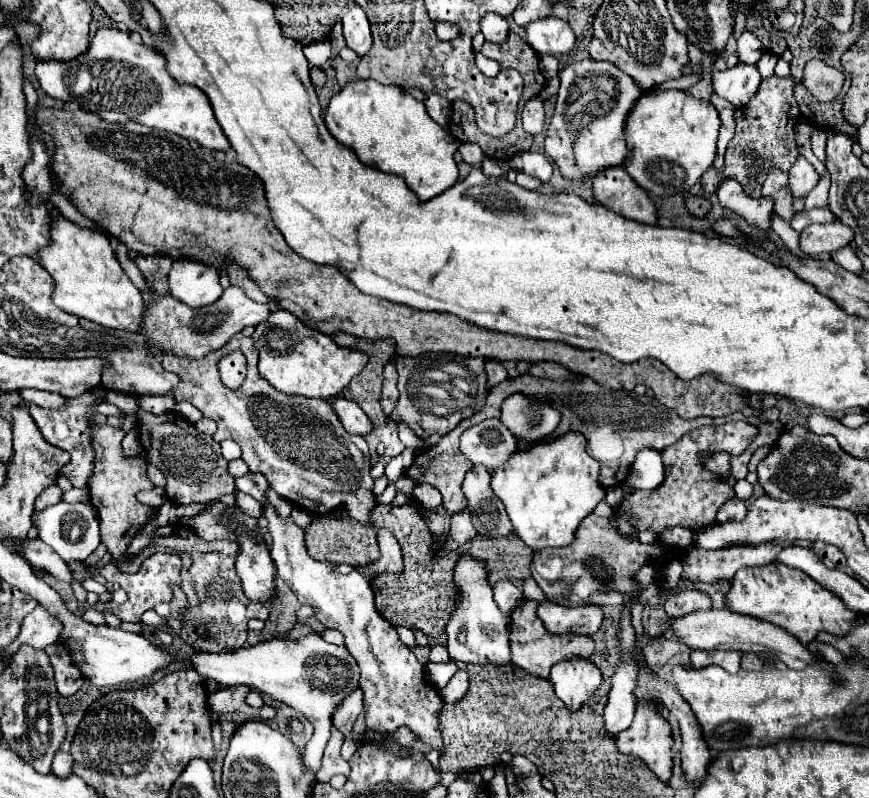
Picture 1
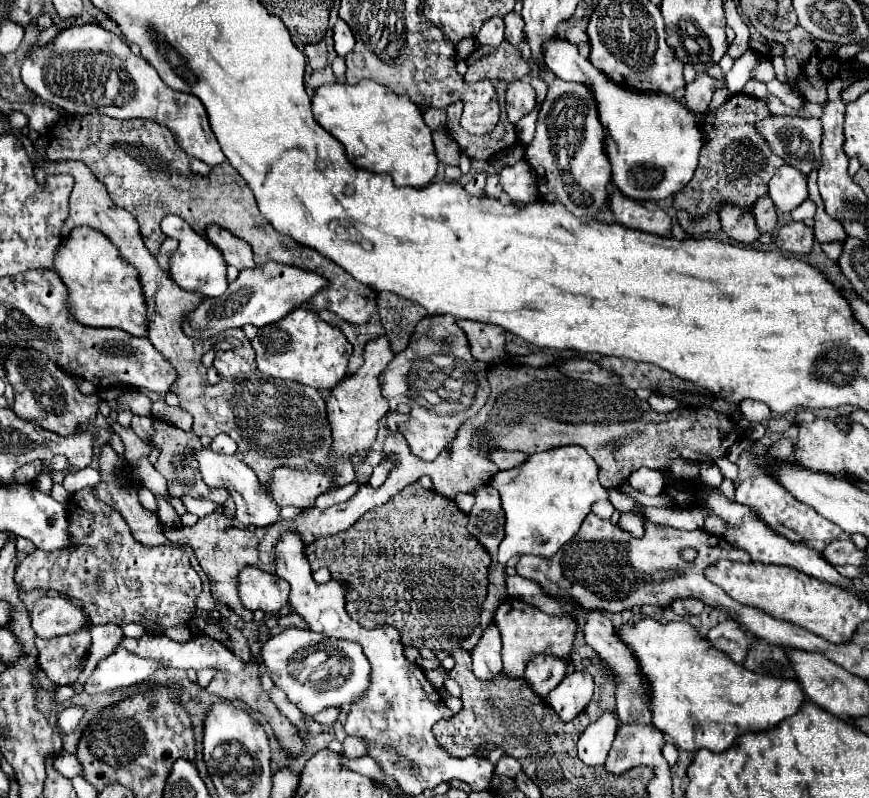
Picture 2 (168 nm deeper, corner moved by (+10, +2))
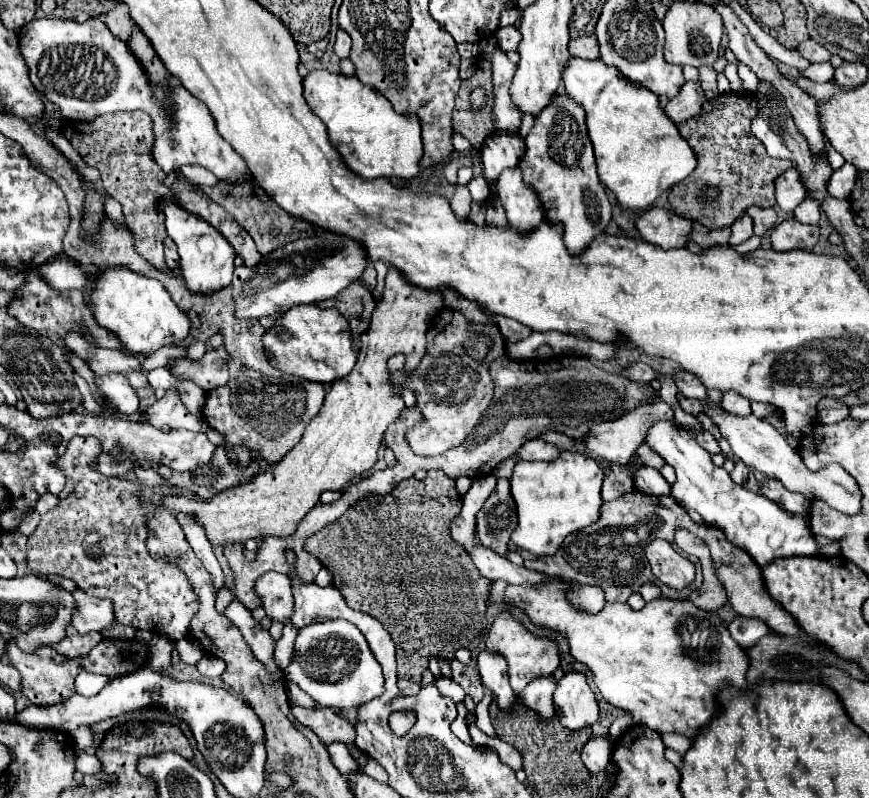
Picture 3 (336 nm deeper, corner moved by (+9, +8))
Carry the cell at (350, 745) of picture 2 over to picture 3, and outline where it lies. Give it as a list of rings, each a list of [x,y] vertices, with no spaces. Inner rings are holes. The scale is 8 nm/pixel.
[[[292,707],[292,715],[298,723],[312,729],[318,739],[326,745],[330,743],[354,743],[354,725],[346,721],[342,715],[338,715],[334,709],[306,709],[306,707]]]

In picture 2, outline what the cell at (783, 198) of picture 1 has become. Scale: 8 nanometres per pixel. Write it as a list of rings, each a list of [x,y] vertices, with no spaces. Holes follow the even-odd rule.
[[[763,195],[761,199],[757,199],[751,213],[753,213],[761,233],[771,233],[777,227],[777,211],[775,211],[773,201],[769,199],[769,195]]]

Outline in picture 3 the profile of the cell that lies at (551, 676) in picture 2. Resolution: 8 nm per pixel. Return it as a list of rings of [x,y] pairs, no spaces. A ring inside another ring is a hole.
[[[540,677],[540,679],[530,681],[530,685],[518,697],[522,705],[536,711],[542,721],[550,721],[556,715],[554,705],[552,705],[554,689],[556,689],[554,677]]]

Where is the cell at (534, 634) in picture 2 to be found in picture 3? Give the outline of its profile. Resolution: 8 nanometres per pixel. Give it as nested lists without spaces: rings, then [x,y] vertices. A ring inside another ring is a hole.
[[[502,613],[492,629],[490,629],[490,635],[486,639],[486,649],[488,651],[494,651],[498,655],[502,655],[508,663],[508,673],[510,673],[510,685],[514,689],[514,693],[520,693],[524,691],[524,687],[532,681],[532,679],[538,679],[538,677],[548,677],[552,675],[558,665],[560,665],[560,655],[558,655],[558,645],[550,639],[540,639],[540,637],[534,637],[530,635],[516,619],[512,619],[508,613]]]

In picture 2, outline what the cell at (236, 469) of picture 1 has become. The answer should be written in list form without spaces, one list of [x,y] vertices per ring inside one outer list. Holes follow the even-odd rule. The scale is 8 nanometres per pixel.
[[[217,435],[211,443],[211,449],[215,453],[225,453],[225,455],[233,455],[237,451],[237,443],[229,437],[229,435]]]

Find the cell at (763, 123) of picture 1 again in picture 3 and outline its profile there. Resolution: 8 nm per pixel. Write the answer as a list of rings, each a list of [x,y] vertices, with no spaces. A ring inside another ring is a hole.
[[[726,93],[718,95],[712,101],[704,101],[698,117],[692,117],[690,121],[678,127],[682,139],[686,139],[690,147],[694,147],[698,165],[686,179],[682,179],[670,189],[668,201],[676,215],[690,221],[698,221],[708,229],[722,229],[730,227],[752,205],[760,207],[776,205],[774,181],[786,169],[794,167],[794,163],[786,159],[774,159],[764,151],[760,139],[756,139],[750,131],[750,123],[756,115],[758,115],[756,95]],[[712,185],[720,189],[720,197],[716,197],[714,203],[700,201],[700,193]]]

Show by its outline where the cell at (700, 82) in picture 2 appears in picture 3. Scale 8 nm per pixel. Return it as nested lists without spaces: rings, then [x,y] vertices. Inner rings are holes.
[[[684,83],[678,97],[670,99],[664,107],[666,117],[670,117],[670,121],[674,121],[676,125],[686,123],[690,117],[698,115],[698,111],[702,109],[702,91],[698,87],[698,83]]]

